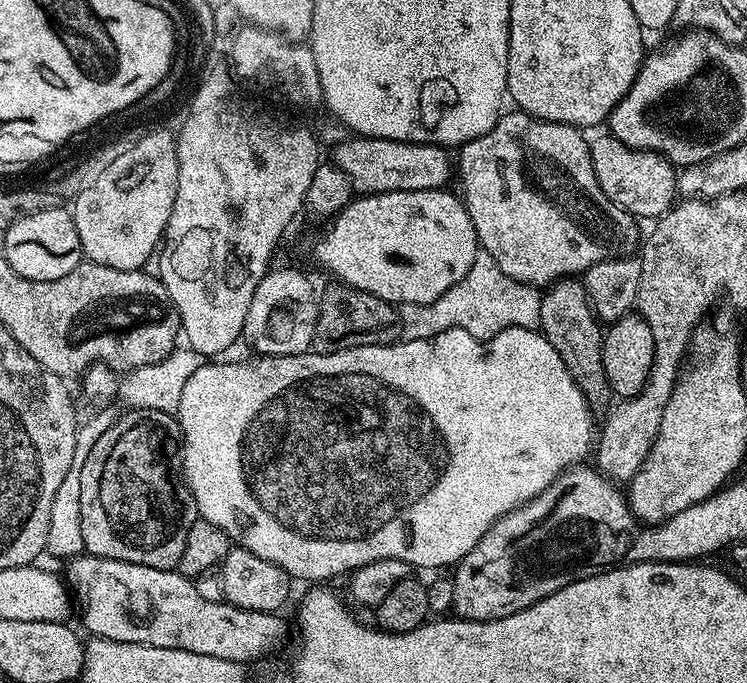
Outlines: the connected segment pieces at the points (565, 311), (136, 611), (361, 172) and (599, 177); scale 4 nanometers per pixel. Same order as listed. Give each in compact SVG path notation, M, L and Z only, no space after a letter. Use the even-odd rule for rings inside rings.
M579 279L557 280L541 295L538 328L550 346L558 350L558 358L566 362L566 370L570 370L570 378L574 378L578 390L582 390L588 407L593 410L607 409L613 403L614 393L610 382L606 382L606 366L602 366L602 324L597 320Z
M87 554L69 559L67 564L67 587L75 603L76 600L80 603L84 628L92 638L190 650L190 654L206 654L247 665L248 660L266 659L284 636L284 624L277 613L246 610L220 598L211 600L179 570L158 570L154 566Z
M348 138L336 148L334 162L350 178L353 193L382 194L383 192L409 192L410 190L441 190L447 189L448 179L454 176L454 160L450 157L449 149L441 148L439 144L411 144L401 140L386 138Z
M603 134L591 141L592 165L598 186L606 198L618 207L631 212L633 217L659 218L672 207L678 196L677 169L664 156L656 152L643 152L618 142L610 134ZM676 196L676 197L675 197Z

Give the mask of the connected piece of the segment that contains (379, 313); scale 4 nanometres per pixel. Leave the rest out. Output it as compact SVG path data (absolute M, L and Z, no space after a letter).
M333 283L333 288L328 288L319 293L319 308L317 310L317 326L314 348L317 352L337 352L358 346L374 346L375 344L394 344L401 339L402 325L397 305L388 304L369 292L352 288L349 284Z

